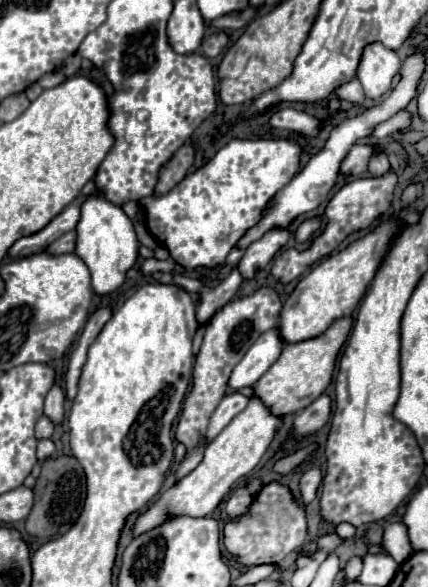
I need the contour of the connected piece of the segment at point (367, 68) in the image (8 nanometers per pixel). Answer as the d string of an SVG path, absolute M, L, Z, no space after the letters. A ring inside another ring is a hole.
M382 43L368 45L358 65L358 79L364 87L366 97L380 99L382 95L386 95L398 71L400 71L400 59L392 49L386 49Z

